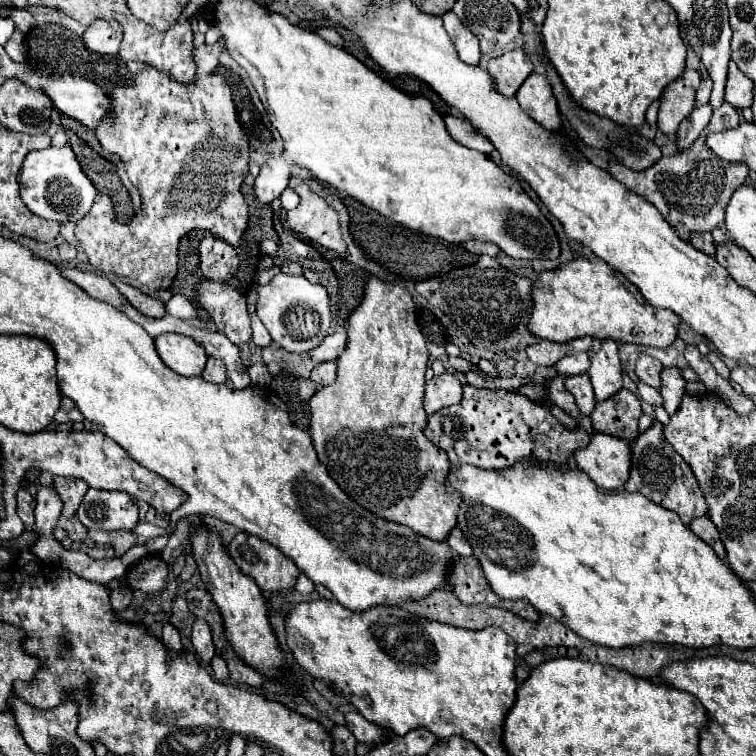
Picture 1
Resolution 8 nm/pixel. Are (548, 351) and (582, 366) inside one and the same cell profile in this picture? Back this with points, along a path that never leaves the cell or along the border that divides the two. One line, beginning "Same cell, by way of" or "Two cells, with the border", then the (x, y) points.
Two cells, with the border (554, 367), (562, 358), (565, 358), (566, 356), (571, 356), (572, 354), (577, 354), (583, 351), (592, 352)

